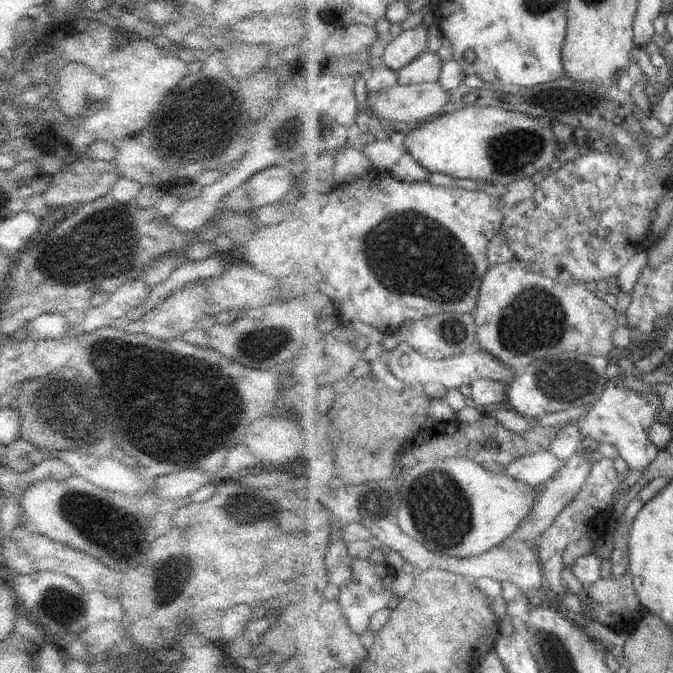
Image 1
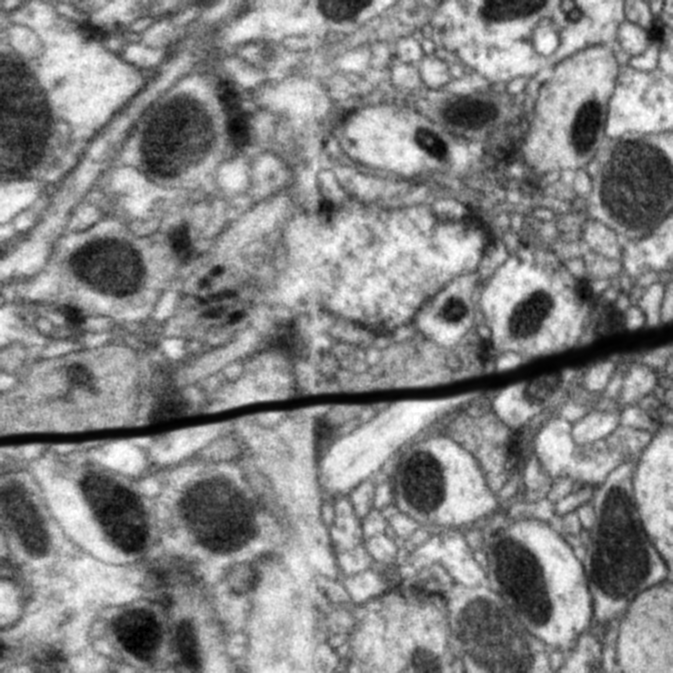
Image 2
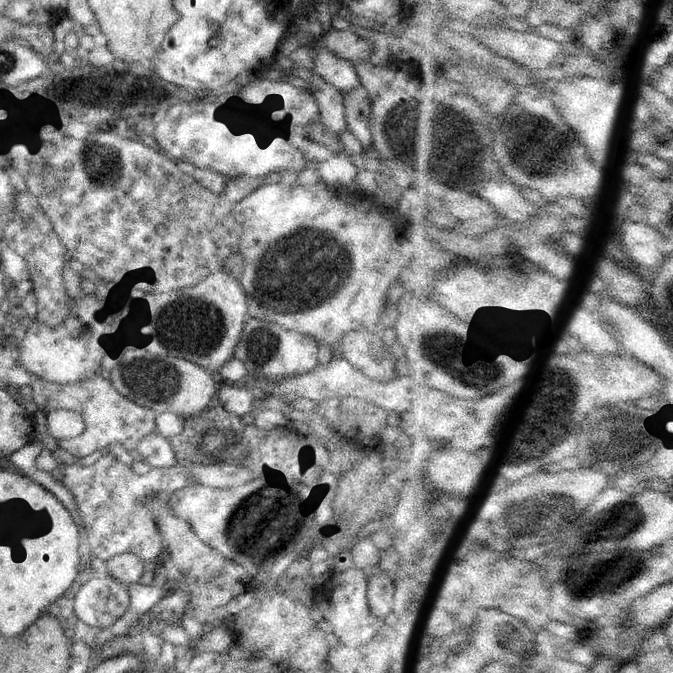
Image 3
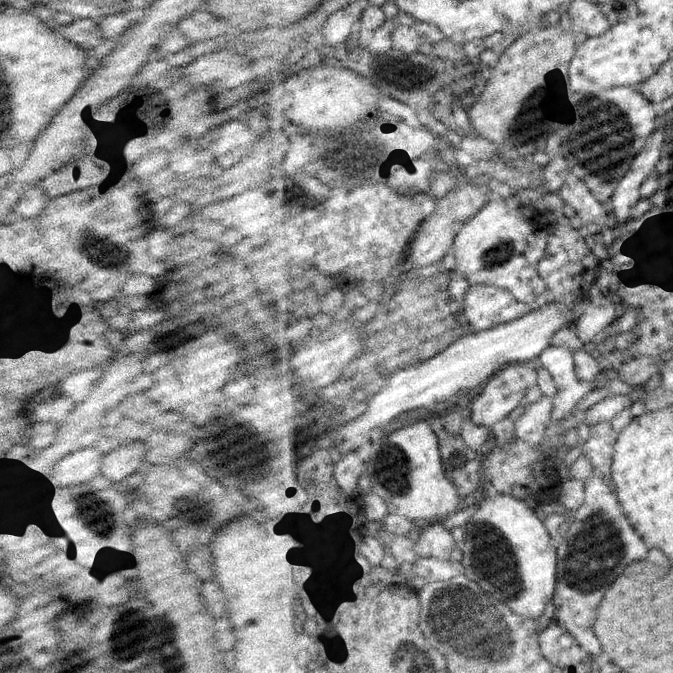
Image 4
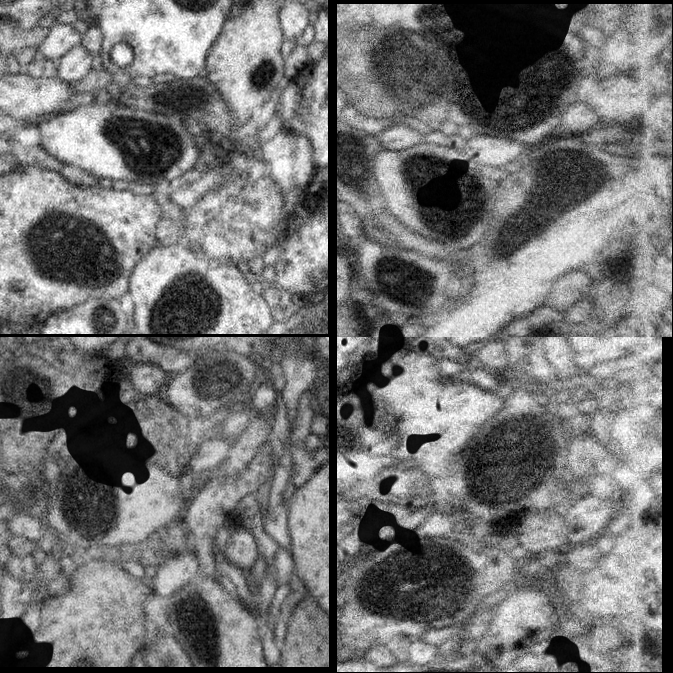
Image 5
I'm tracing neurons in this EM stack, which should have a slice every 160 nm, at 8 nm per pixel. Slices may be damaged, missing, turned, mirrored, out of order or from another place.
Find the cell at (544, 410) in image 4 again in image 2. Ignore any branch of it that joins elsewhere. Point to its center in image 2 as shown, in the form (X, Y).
(553, 444)

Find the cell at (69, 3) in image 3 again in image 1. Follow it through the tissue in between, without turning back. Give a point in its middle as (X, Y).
(650, 6)

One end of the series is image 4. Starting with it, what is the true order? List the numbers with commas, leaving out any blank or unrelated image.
4, 2, 5, 1, 3

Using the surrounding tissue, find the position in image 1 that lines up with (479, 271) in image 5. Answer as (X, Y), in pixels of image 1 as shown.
(144, 604)

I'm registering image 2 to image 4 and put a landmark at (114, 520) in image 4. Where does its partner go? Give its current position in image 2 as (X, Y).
(136, 519)

